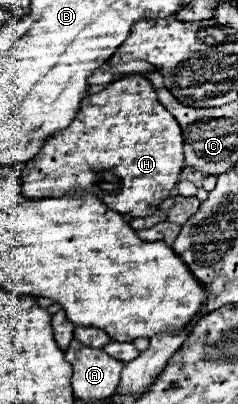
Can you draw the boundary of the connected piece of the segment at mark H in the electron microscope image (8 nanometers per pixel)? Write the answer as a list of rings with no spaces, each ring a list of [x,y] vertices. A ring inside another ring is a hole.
[[[131,74],[111,82],[101,92],[88,94],[83,98],[75,120],[63,132],[49,136],[43,142],[39,154],[25,164],[21,186],[23,196],[27,198],[53,198],[85,190],[99,196],[109,208],[119,214],[145,218],[155,212],[157,204],[169,198],[181,170],[183,134],[177,120],[171,116],[171,112],[167,112],[167,108],[163,108],[163,104],[159,104],[151,82],[141,74]]]

